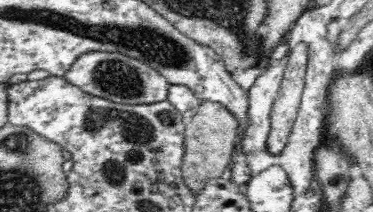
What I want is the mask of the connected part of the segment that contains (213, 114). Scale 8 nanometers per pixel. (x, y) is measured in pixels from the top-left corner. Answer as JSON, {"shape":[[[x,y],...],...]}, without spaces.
{"shape":[[[205,101],[196,115],[185,126],[184,158],[181,166],[184,182],[192,191],[199,192],[206,181],[227,173],[240,132],[239,121],[216,102]]]}

